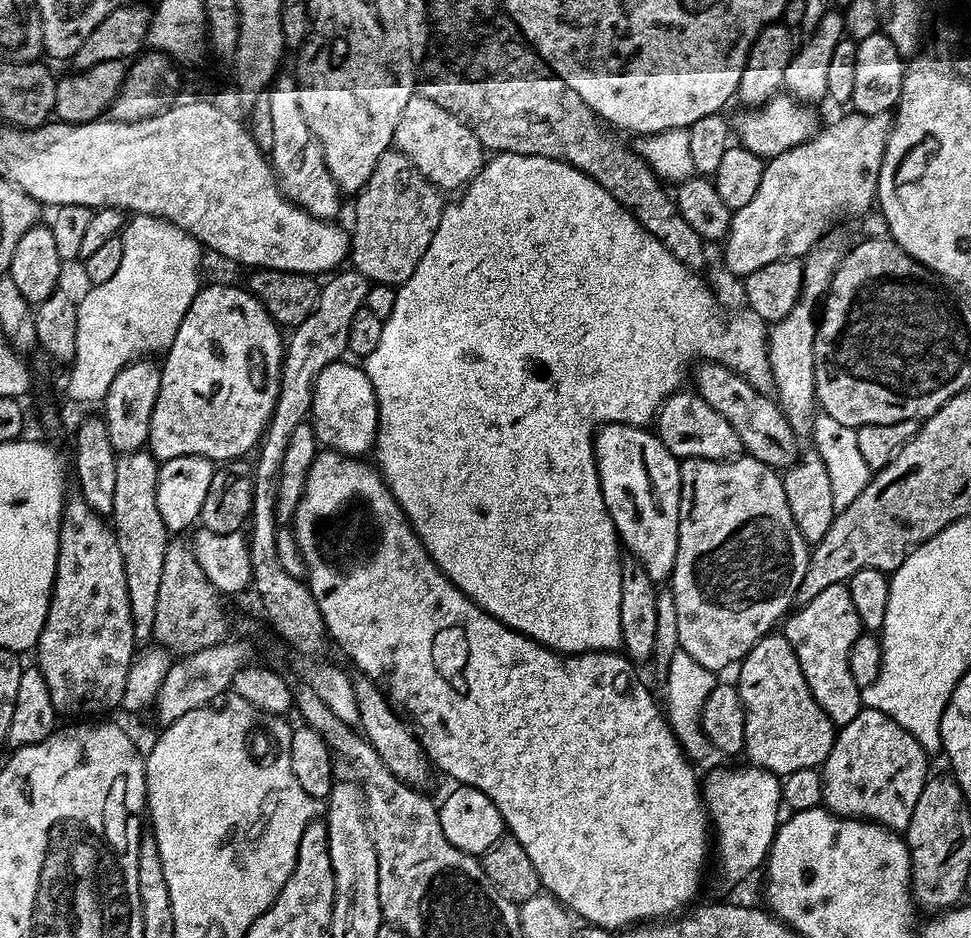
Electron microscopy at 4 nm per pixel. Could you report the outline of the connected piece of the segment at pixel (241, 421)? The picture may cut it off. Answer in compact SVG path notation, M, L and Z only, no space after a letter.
M212 284L209 288L208 285L201 287L196 297L190 302L190 310L186 310L178 334L172 345L166 349L166 355L163 357L165 360L160 368L160 389L158 390L158 398L154 402L154 414L150 418L147 451L151 452L158 462L166 462L170 458L182 458L183 456L201 456L213 462L227 462L247 457L249 455L247 452L251 448L253 451L259 445L278 398L280 369L284 366L286 351L286 340L283 335L280 337L280 332L282 333L281 325L277 324L271 314L264 309L259 295L252 293L251 296L246 289L231 288L228 284Z

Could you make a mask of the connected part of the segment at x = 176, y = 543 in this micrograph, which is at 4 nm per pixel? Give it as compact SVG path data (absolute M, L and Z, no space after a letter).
M184 538L169 539L166 558L162 558L162 583L154 606L152 640L173 657L189 656L229 639L230 620L224 613L222 593L202 574L191 543Z

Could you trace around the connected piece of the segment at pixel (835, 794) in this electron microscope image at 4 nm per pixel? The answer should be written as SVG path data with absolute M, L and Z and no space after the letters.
M861 707L854 722L837 731L830 754L824 759L823 807L836 816L870 820L893 832L907 833L918 794L930 778L928 760L929 753L898 722L878 710Z

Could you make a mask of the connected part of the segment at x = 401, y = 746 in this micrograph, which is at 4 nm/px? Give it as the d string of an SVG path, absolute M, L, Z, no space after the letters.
M356 670L350 675L351 684L356 696L356 704L359 710L359 725L365 739L370 741L374 750L378 751L383 764L400 781L411 784L412 787L424 785L428 768L430 769L427 757L419 744L419 739L415 733L405 724L405 721L395 713L391 704L388 703L385 693L380 686L373 683L364 672Z

